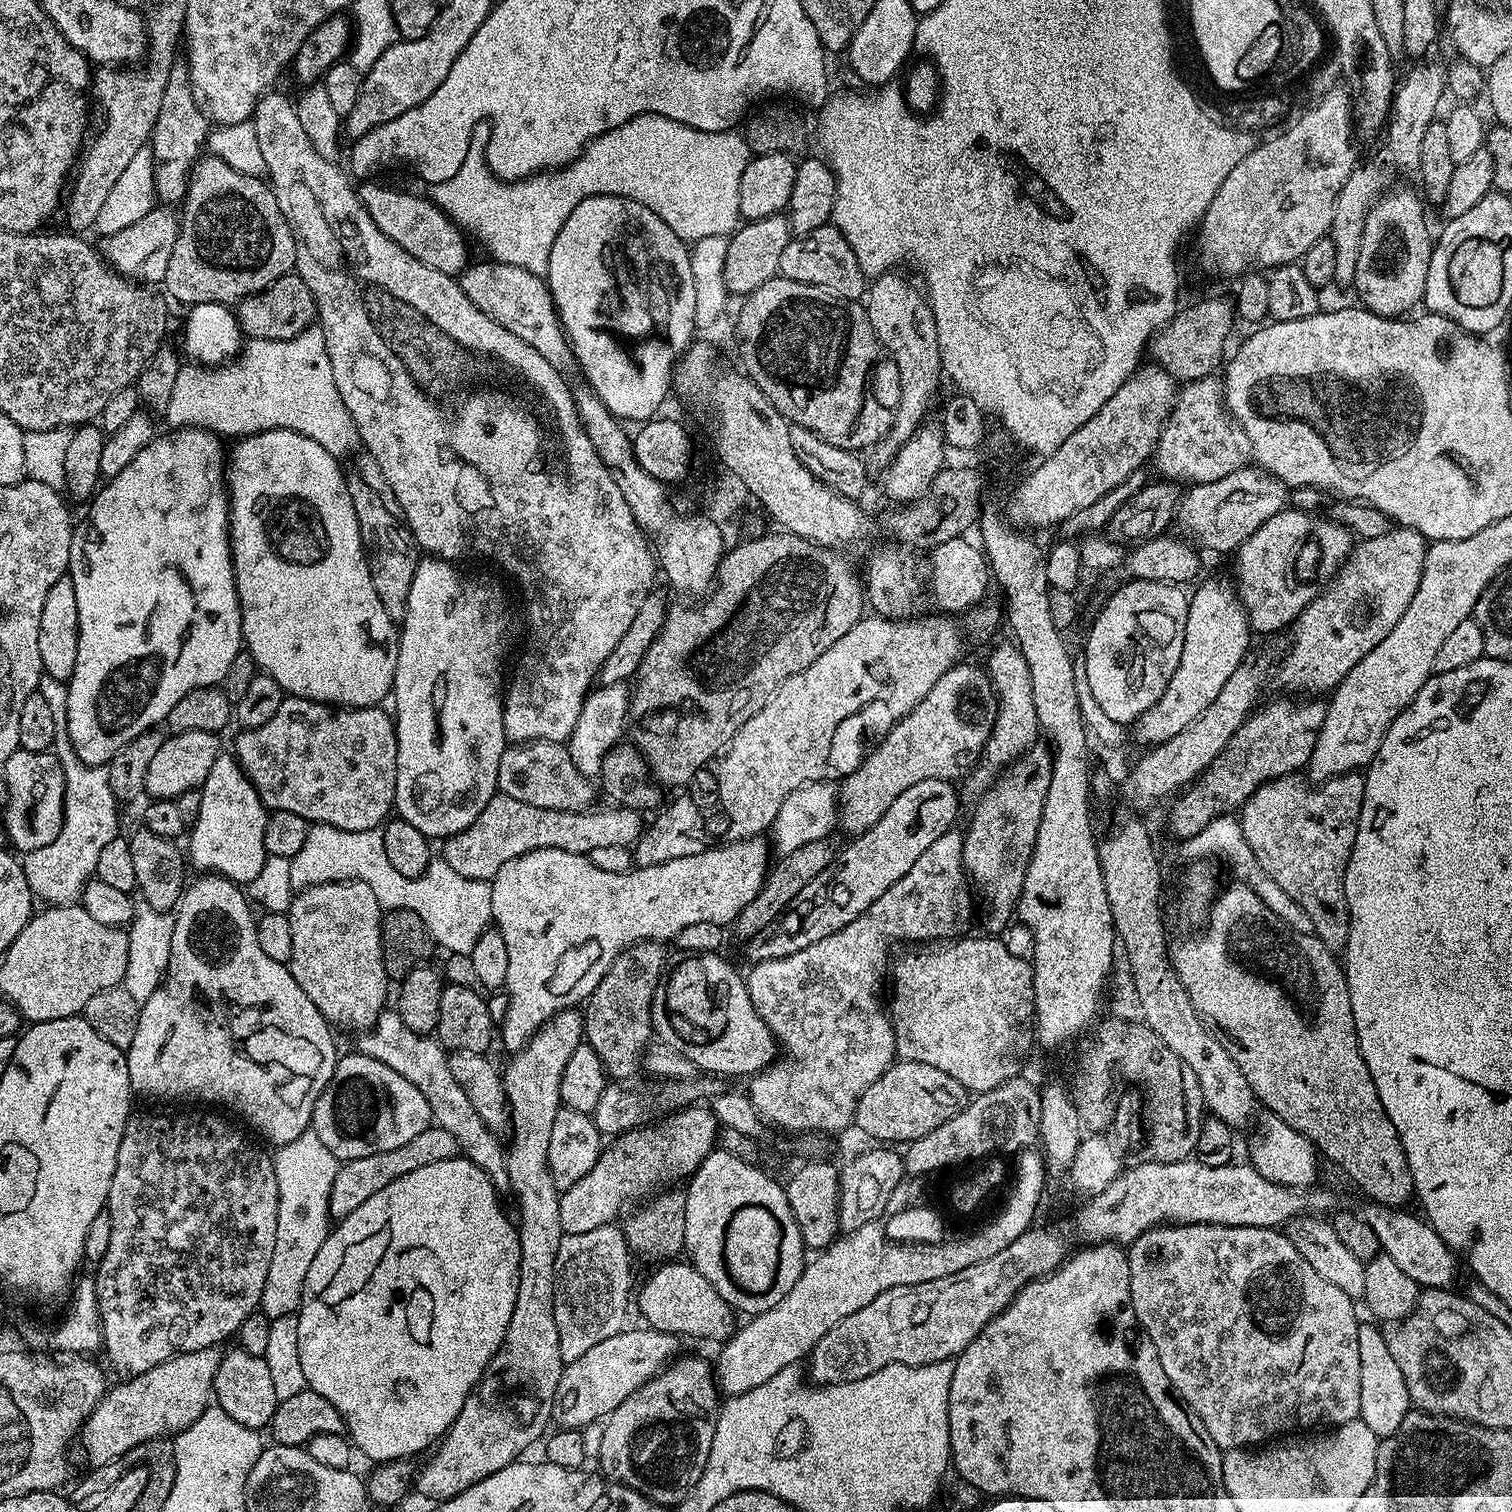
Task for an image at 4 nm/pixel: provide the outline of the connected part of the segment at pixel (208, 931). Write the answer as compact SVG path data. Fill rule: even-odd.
M200 874L196 881L189 883L180 895L180 902L174 909L173 941L170 942L169 962L163 981L157 986L149 1000L140 1006L138 1030L134 1034L134 1042L126 1050L130 1082L133 1093L149 1092L152 1096L193 1096L196 1100L205 1100L208 1104L225 1104L232 1112L237 1112L252 1128L257 1128L272 1146L286 1142L294 1142L298 1134L309 1131L314 1114L314 1102L318 1102L318 1094L326 1090L326 1082L334 1074L334 1066L338 1059L336 1040L332 1037L333 1029L327 1020L306 998L306 990L294 982L287 964L274 962L258 946L256 922L251 918L251 903L244 897L245 889L233 880L215 874Z

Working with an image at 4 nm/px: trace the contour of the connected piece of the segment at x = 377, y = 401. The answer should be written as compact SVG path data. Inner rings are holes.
M279 90L267 92L257 102L251 121L254 134L258 134L262 159L266 162L267 179L274 198L278 198L278 210L282 210L294 234L295 275L300 276L302 282L310 286L310 294L314 294L318 327L324 332L326 354L330 354L330 370L334 370L334 386L338 386L338 394L342 394L342 402L358 430L363 451L372 456L378 466L382 466L382 474L386 474L386 482L390 490L394 490L394 498L398 498L399 515L413 541L425 553L449 562L460 562L463 556L485 556L498 567L505 568L520 583L520 592L524 595L524 612L528 615L528 645L520 656L516 677L513 680L511 677L506 688L505 737L512 742L567 741L578 722L578 716L582 714L584 699L588 697L600 667L606 658L610 658L610 650L618 646L630 622L634 622L638 606L642 606L642 602L653 591L652 579L656 572L658 576L658 561L645 533L637 526L630 505L626 498L622 498L622 490L618 490L618 482L614 482L612 472L606 470L602 458L598 458L594 442L590 442L582 426L569 381L564 381L560 377L563 376L561 369L550 366L550 362L546 362L546 358L542 358L534 346L522 342L518 334L510 334L510 330L478 310L478 306L474 306L474 302L462 290L457 277L442 274L442 270L434 270L434 266L426 266L426 262L418 262L414 254L406 254L398 242L390 242L390 238L386 238L386 234L374 226L374 218L370 218L366 206L362 206L359 191L354 184L352 188L353 181L349 173L343 167L340 169L336 160L327 160L318 154L310 139L306 138L298 122L295 103L291 99L288 101Z

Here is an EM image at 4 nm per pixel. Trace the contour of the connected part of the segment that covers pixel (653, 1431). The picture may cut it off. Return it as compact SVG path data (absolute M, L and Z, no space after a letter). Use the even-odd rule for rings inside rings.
M683 1356L673 1359L667 1366L661 1368L658 1375L647 1380L638 1390L634 1390L634 1394L630 1394L620 1406L607 1416L603 1421L605 1434L602 1437L601 1454L598 1457L598 1464L601 1468L599 1471L607 1479L614 1480L618 1484L624 1484L627 1488L633 1488L635 1492L641 1492L647 1500L653 1500L655 1504L667 1504L669 1506L679 1505L680 1501L686 1498L686 1494L694 1486L694 1482L698 1482L698 1478L702 1478L702 1470L706 1470L706 1458L710 1458L710 1442L714 1442L718 1411L718 1400L716 1404L718 1389L713 1365L709 1361L707 1364L700 1356Z

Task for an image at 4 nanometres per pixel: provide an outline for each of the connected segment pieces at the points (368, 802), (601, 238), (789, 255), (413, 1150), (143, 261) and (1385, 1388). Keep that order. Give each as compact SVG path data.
M288 696L282 706L278 706L278 714L270 718L270 722L257 728L246 728L239 733L236 740L234 755L240 769L250 778L254 790L264 807L272 812L293 812L301 816L303 820L312 824L329 824L338 830L370 830L379 829L389 819L396 803L396 771L398 770L398 738L396 737L396 722L383 707L374 708L341 708L330 704L323 704L317 700L307 700L301 696Z
M591 196L578 202L578 206L574 206L570 213L570 218L566 218L562 230L558 230L558 238L554 238L546 279L552 301L556 303L556 312L560 315L560 327L568 337L575 363L578 368L580 364L581 370L584 371L583 379L592 387L596 397L607 406L610 414L614 414L621 422L643 422L653 419L659 413L656 411L659 410L660 403L667 398L668 392L670 396L670 389L673 387L672 374L676 361L693 341L692 332L697 331L694 322L694 256L693 253L688 253L688 248L689 245L681 240L674 230L670 230L670 226L658 214L654 214L641 202L621 196Z
M831 222L818 226L818 230L810 230L810 234L795 237L788 243L786 250L782 250L779 275L794 282L825 288L843 300L859 301L866 292L866 277L858 266L858 258L854 258L850 242L846 242L846 238Z
M433 1126L422 1130L422 1134L416 1135L411 1142L406 1142L395 1150L382 1150L382 1154L370 1154L367 1158L345 1160L334 1178L334 1186L330 1186L328 1215L336 1222L344 1220L350 1214L354 1214L354 1210L358 1210L358 1206L362 1206L366 1198L378 1194L382 1186L390 1186L394 1178L402 1178L402 1174L410 1174L413 1170L419 1170L421 1166L431 1166L434 1162L457 1159L460 1155L458 1138L454 1138L454 1134L446 1130Z
M156 206L146 214L146 218L138 218L134 226L126 226L126 230L118 230L118 234L103 237L99 241L101 244L98 244L98 251L120 275L145 286L156 286L163 281L166 266L170 266L170 254L178 237L179 215L171 207Z
M1375 1323L1360 1324L1358 1330L1358 1362L1362 1366L1362 1402L1359 1419L1374 1430L1378 1438L1394 1434L1398 1426L1402 1426L1402 1418L1410 1411L1410 1401L1406 1390L1406 1378L1402 1378L1402 1370L1398 1370L1398 1362L1394 1362L1394 1354L1390 1354L1387 1335L1375 1328Z

